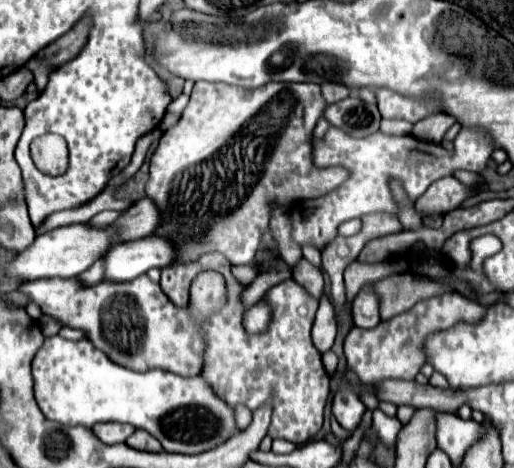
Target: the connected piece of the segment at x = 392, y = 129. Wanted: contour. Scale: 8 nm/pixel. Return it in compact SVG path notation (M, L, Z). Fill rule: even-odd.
M383 119L381 121L381 133L387 133L387 135L409 135L409 131L413 129L411 123L407 121L399 121L399 119Z

